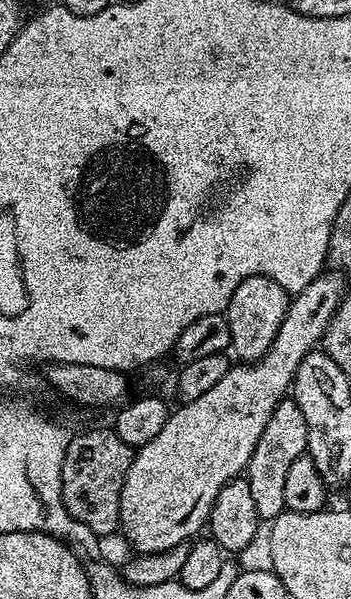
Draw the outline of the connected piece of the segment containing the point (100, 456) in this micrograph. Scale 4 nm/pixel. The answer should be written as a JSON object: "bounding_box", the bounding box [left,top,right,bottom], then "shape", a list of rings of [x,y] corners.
{"bounding_box":[62,429,134,537],"shape":[[[112,429],[75,434],[67,445],[62,471],[64,508],[99,537],[119,530],[120,493],[133,460],[134,451]]]}

